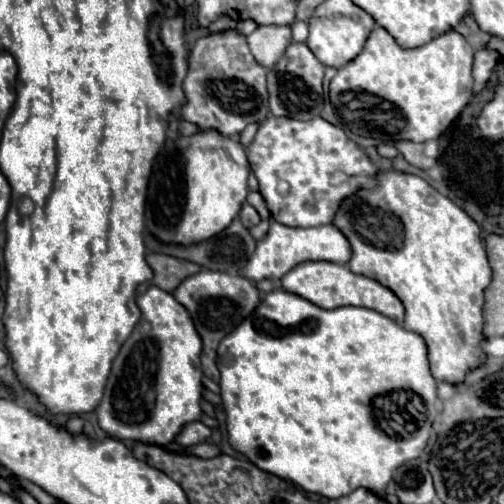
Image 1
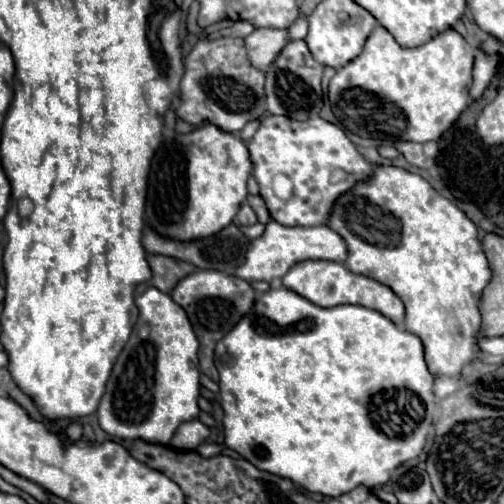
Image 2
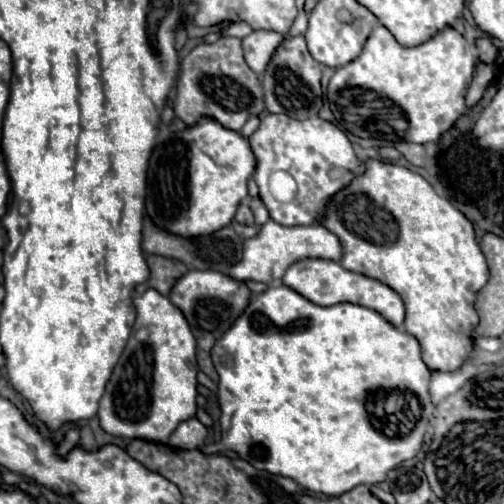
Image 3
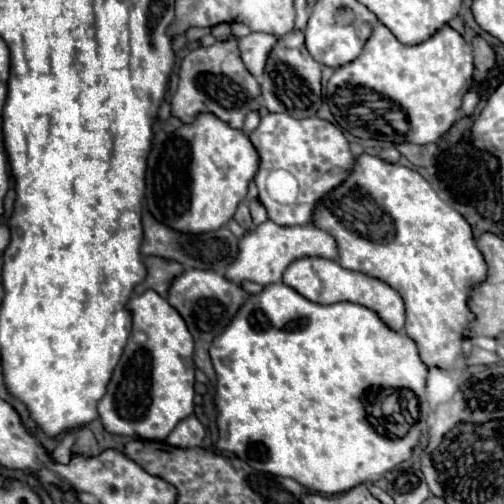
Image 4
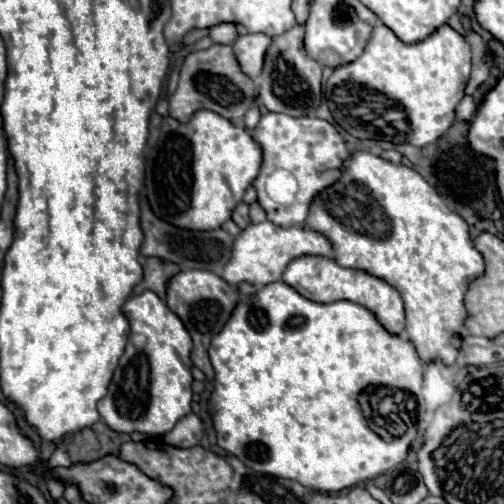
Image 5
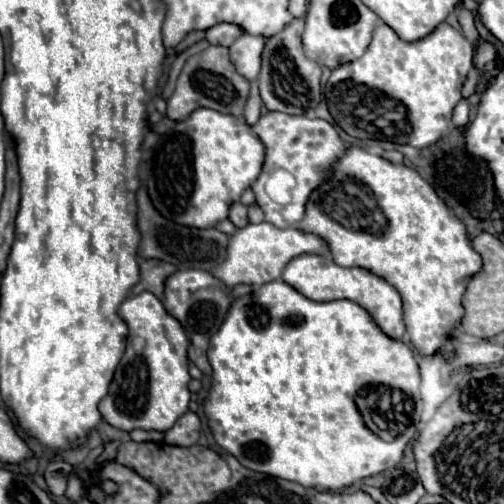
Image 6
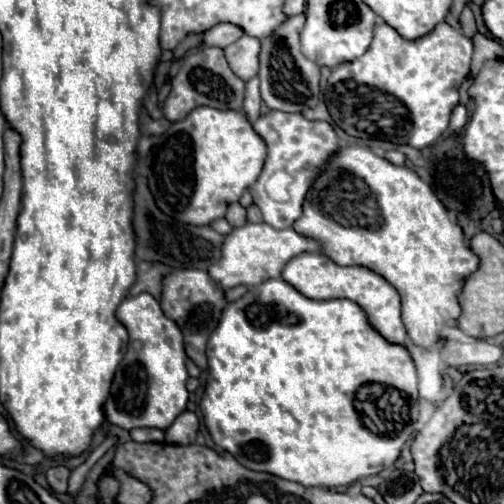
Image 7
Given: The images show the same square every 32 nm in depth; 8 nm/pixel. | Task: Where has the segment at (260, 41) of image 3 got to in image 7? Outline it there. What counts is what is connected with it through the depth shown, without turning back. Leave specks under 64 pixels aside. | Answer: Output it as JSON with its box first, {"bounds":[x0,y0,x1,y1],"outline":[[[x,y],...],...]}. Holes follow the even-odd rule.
{"bounds":[224,34,260,82],"outline":[[[246,34],[240,40],[236,40],[234,44],[224,48],[228,66],[244,82],[258,74],[258,52],[260,52],[260,40],[246,36]]]}

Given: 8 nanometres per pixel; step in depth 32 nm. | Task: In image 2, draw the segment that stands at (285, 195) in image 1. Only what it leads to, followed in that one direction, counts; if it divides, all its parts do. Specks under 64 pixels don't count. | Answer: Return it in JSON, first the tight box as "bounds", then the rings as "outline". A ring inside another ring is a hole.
{"bounds":[248,114,372,226],"outline":[[[268,114],[260,120],[260,128],[248,142],[248,150],[260,196],[272,220],[284,226],[318,226],[328,222],[336,198],[348,192],[358,180],[364,180],[372,170],[370,162],[356,152],[344,130],[320,116],[298,122],[288,116]]]}

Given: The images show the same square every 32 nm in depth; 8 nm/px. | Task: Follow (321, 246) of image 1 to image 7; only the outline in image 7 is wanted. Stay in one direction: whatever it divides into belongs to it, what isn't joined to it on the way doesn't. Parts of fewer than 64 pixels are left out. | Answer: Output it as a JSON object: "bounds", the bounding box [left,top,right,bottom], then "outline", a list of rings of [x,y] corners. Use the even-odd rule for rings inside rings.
{"bounds":[208,222,320,290],"outline":[[[264,222],[260,224],[244,224],[244,228],[234,228],[230,234],[224,236],[224,248],[222,256],[212,268],[208,268],[208,276],[220,284],[224,290],[230,290],[234,286],[256,286],[268,278],[278,278],[286,262],[302,252],[316,252],[320,250],[320,244],[312,238],[300,236],[292,228],[276,230]]]}

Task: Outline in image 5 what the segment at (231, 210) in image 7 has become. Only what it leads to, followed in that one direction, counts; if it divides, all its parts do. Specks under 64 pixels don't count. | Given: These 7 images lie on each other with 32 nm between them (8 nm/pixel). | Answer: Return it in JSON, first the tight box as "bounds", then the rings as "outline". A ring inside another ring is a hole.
{"bounds":[232,202,250,228],"outline":[[[240,202],[236,204],[236,208],[232,210],[232,220],[240,226],[240,228],[246,228],[250,224],[250,216],[248,216],[248,204]]]}

